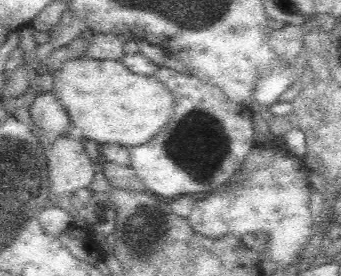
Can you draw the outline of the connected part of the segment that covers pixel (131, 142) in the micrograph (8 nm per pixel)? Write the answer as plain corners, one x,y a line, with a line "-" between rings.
70,59
54,73
54,95
68,109
70,121
82,131
82,139
124,147
144,145
174,115
172,93
156,79
132,73
122,61

